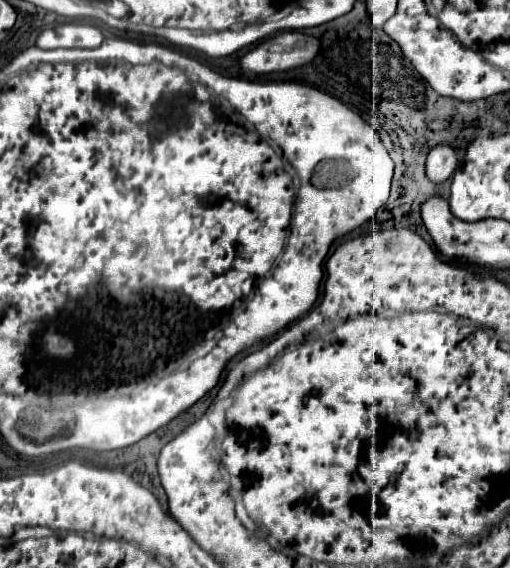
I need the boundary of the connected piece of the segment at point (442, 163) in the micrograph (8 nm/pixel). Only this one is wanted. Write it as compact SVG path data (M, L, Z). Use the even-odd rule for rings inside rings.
M437 145L429 151L427 157L427 177L433 183L441 183L453 175L453 171L459 165L459 155L451 145Z

